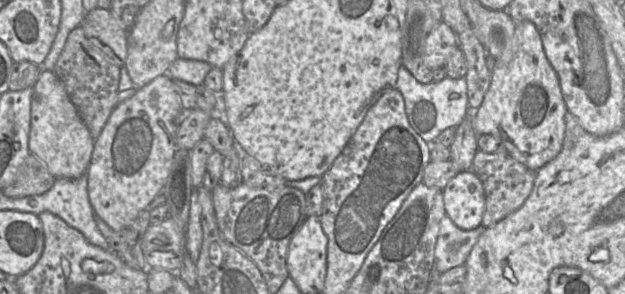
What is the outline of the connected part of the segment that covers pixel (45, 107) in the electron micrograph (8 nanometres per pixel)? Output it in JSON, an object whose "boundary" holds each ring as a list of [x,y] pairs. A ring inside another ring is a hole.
{"boundary":[[[43,71],[34,86],[31,101],[28,141],[30,153],[42,161],[56,179],[77,179],[87,173],[95,141],[72,103],[63,82],[53,71]]]}

